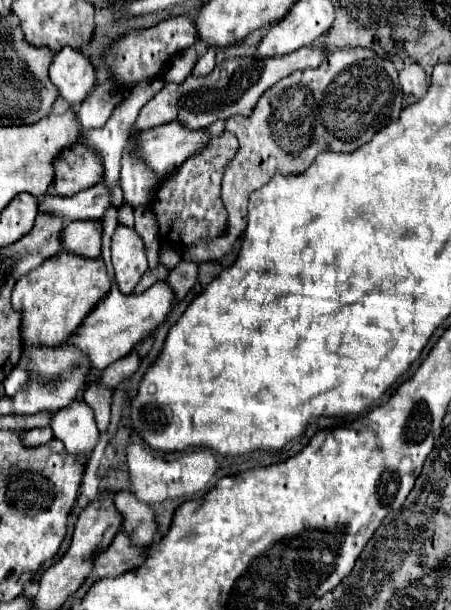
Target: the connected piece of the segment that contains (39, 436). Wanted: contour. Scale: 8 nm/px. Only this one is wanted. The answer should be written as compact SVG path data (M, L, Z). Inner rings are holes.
M34 428L34 430L26 432L24 444L26 446L40 446L40 444L46 444L50 438L54 438L50 428Z

